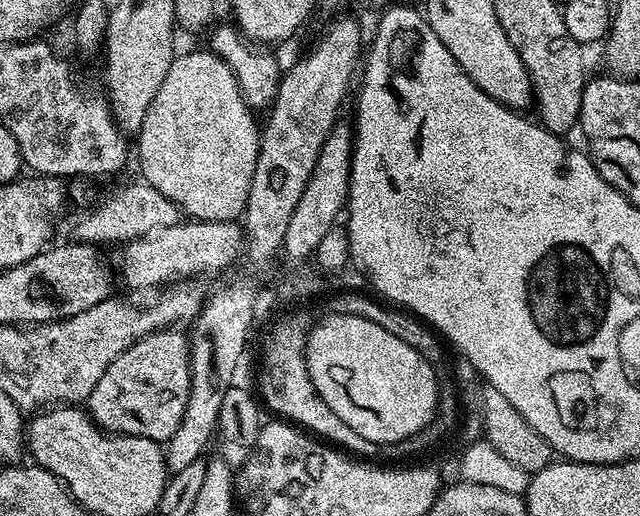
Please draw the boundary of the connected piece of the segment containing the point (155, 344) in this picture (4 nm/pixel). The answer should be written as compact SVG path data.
M184 331L152 332L107 366L87 401L87 411L97 427L110 434L151 438L158 442L169 441L179 430L191 390L191 340L181 332Z

